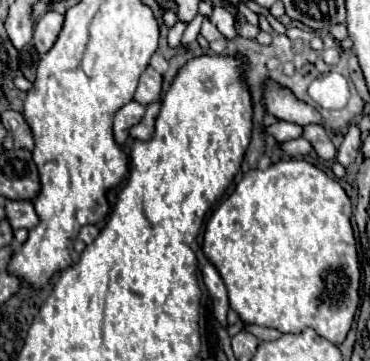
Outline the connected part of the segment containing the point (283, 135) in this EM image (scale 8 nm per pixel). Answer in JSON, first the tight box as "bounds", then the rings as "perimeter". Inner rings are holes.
{"bounds":[268,121,302,141],"perimeter":[[[278,121],[272,127],[268,127],[268,133],[272,133],[278,141],[290,141],[290,139],[298,139],[302,137],[302,127],[296,123],[288,123],[288,121]]]}

